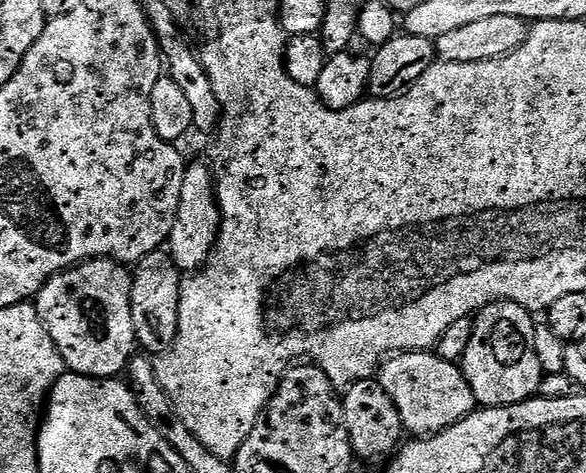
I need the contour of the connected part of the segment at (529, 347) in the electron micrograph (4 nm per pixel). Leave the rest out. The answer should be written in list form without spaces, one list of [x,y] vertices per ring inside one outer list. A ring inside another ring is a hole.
[[[490,303],[473,316],[474,328],[460,364],[479,408],[507,407],[538,395],[544,372],[536,357],[535,316],[515,303]]]

